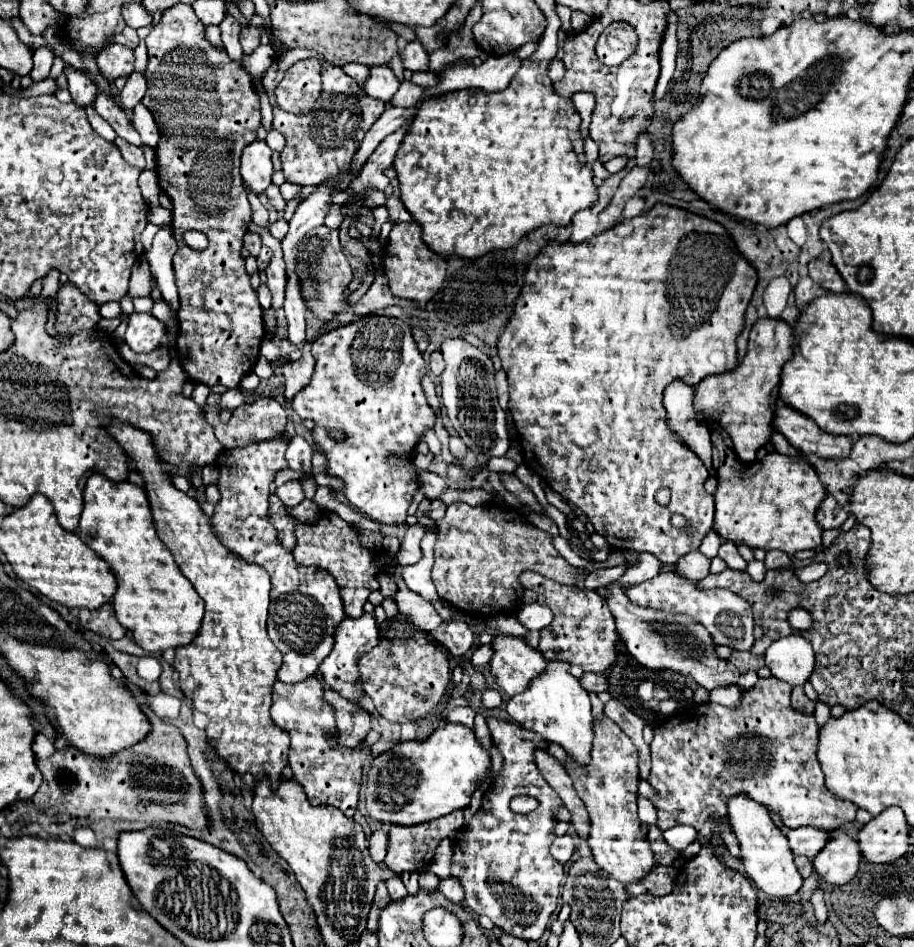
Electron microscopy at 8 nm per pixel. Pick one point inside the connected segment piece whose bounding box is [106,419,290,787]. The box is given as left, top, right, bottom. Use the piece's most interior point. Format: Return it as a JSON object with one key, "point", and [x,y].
{"point":[228,671]}

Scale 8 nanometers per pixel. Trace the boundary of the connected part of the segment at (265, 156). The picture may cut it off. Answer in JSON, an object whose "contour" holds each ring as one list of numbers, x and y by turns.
{"contour":[[252,141,242,151,242,167,240,175,244,183,256,191,258,195,272,183,272,149,266,145,266,141]]}

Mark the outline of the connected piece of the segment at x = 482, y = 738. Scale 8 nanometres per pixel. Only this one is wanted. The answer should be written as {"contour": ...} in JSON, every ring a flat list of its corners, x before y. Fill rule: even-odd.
{"contour":[[477,713,475,716,474,728,477,739,488,749,488,754,490,755,491,736,486,718,480,713]]}

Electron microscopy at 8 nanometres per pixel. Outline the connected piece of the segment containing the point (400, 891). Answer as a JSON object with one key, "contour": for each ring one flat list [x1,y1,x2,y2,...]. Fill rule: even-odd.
{"contour":[[394,875,394,877,386,879,384,883,386,883,386,887,388,887,388,893,390,893,392,901,398,901,398,899,406,897,406,893,408,893,408,891,406,891,406,887,404,887,404,883,402,883,402,879,400,879,398,875]]}

